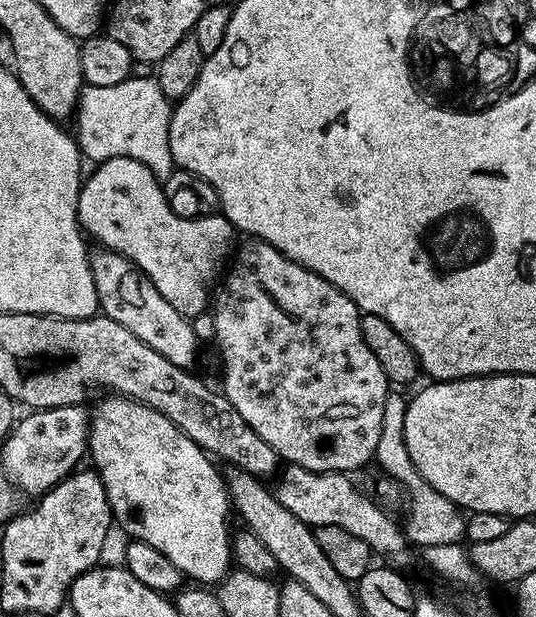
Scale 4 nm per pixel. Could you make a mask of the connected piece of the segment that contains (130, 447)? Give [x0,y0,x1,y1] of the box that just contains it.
[88,393,232,585]

